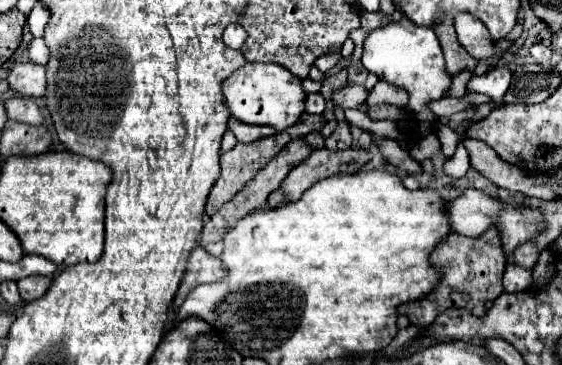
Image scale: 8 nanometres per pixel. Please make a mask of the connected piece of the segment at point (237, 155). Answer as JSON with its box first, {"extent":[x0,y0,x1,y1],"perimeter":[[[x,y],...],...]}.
{"extent":[205,114,327,216],"perimeter":[[[303,114],[301,120],[299,120],[295,126],[291,126],[291,128],[287,128],[287,130],[283,130],[283,132],[277,132],[277,134],[273,134],[273,136],[269,136],[269,138],[261,138],[261,140],[251,142],[251,144],[241,144],[241,142],[237,142],[237,146],[235,146],[233,150],[221,152],[221,176],[219,176],[217,184],[213,186],[209,198],[207,198],[207,206],[205,206],[207,216],[213,216],[225,202],[229,202],[237,192],[241,192],[241,190],[245,188],[245,184],[247,184],[249,180],[253,180],[255,174],[257,174],[271,158],[275,158],[293,138],[303,138],[303,136],[307,136],[307,134],[313,132],[313,130],[321,130],[321,128],[325,126],[325,122],[327,122],[327,118],[325,118],[323,114],[315,114],[315,116],[313,116],[313,114]]]}

